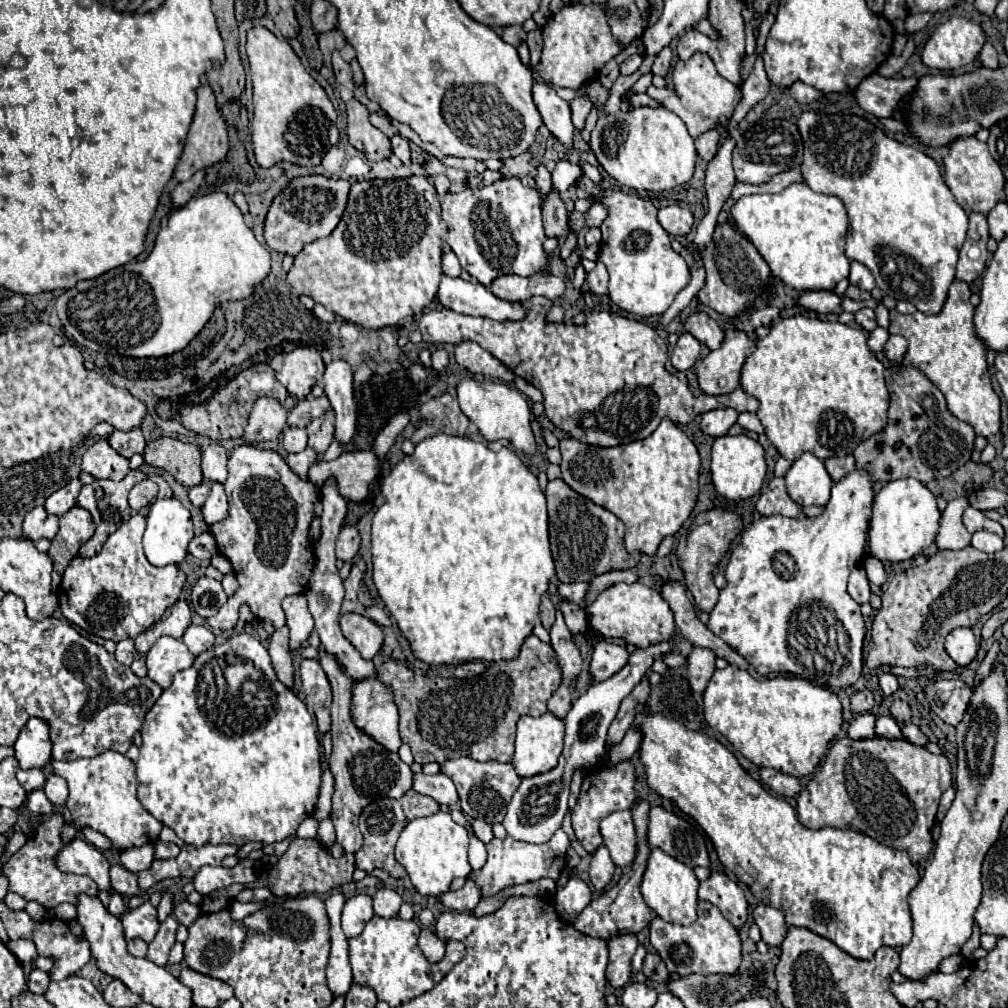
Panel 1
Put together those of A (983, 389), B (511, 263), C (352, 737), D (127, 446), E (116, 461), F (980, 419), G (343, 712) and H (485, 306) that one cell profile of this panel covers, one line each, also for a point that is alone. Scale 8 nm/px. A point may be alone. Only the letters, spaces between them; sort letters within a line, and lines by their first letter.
A F
B
C G
D
E
H

